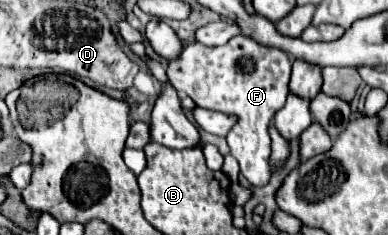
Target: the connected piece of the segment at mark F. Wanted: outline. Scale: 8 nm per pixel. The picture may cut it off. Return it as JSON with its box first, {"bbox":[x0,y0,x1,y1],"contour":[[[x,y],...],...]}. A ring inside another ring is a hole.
{"bbox":[168,34,290,186],"contour":[[[240,34],[222,46],[208,48],[204,44],[190,44],[182,56],[168,64],[168,82],[188,94],[196,106],[238,116],[238,122],[228,132],[226,140],[230,154],[240,164],[240,174],[252,186],[264,186],[270,180],[270,134],[268,126],[276,110],[280,110],[288,96],[290,58],[278,48],[266,48],[252,38]]]}

